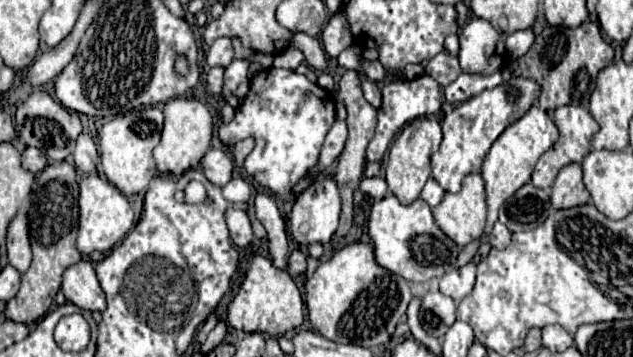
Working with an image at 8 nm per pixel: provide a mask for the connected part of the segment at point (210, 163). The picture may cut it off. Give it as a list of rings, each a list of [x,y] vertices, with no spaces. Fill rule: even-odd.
[[[210,149],[202,159],[202,171],[206,179],[218,187],[224,187],[232,179],[232,157],[224,149]]]

